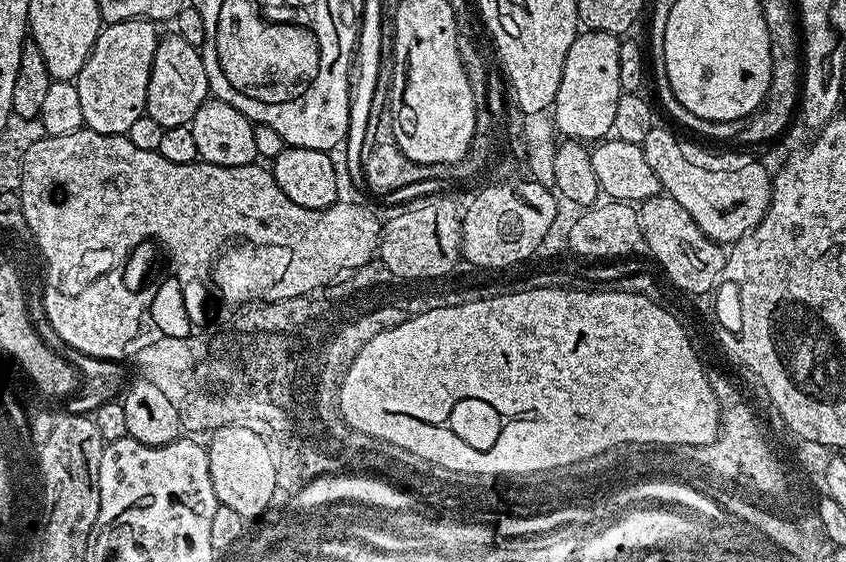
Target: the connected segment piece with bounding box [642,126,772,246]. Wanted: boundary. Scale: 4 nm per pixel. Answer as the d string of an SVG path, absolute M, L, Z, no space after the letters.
M660 126L652 127L650 134L646 134L642 147L646 162L658 176L666 195L674 198L698 222L702 234L717 244L731 246L762 222L772 197L772 176L754 157L728 152L723 160Z

